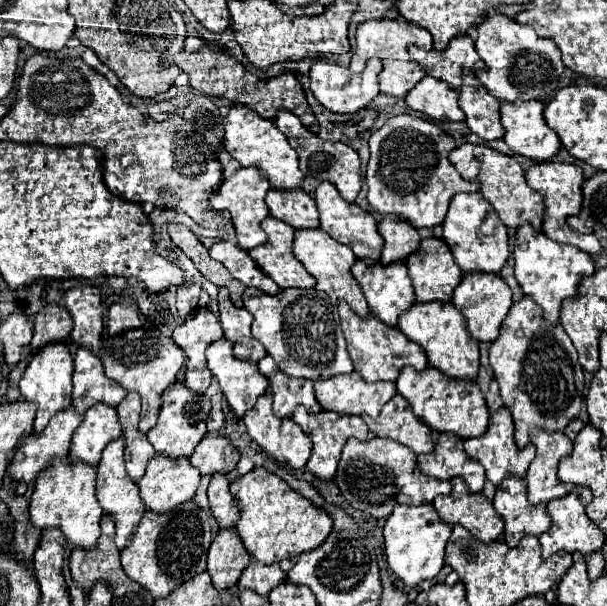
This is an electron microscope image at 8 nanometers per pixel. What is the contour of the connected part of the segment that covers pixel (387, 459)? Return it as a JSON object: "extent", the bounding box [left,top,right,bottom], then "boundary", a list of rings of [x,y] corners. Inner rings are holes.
{"extent":[335,438,451,518],"boundary":[[[349,438],[343,448],[343,458],[335,482],[353,508],[363,510],[373,518],[387,518],[395,504],[431,504],[435,496],[451,492],[451,482],[423,476],[417,468],[415,454],[407,446],[387,438],[373,438],[365,444],[357,438]]]}

